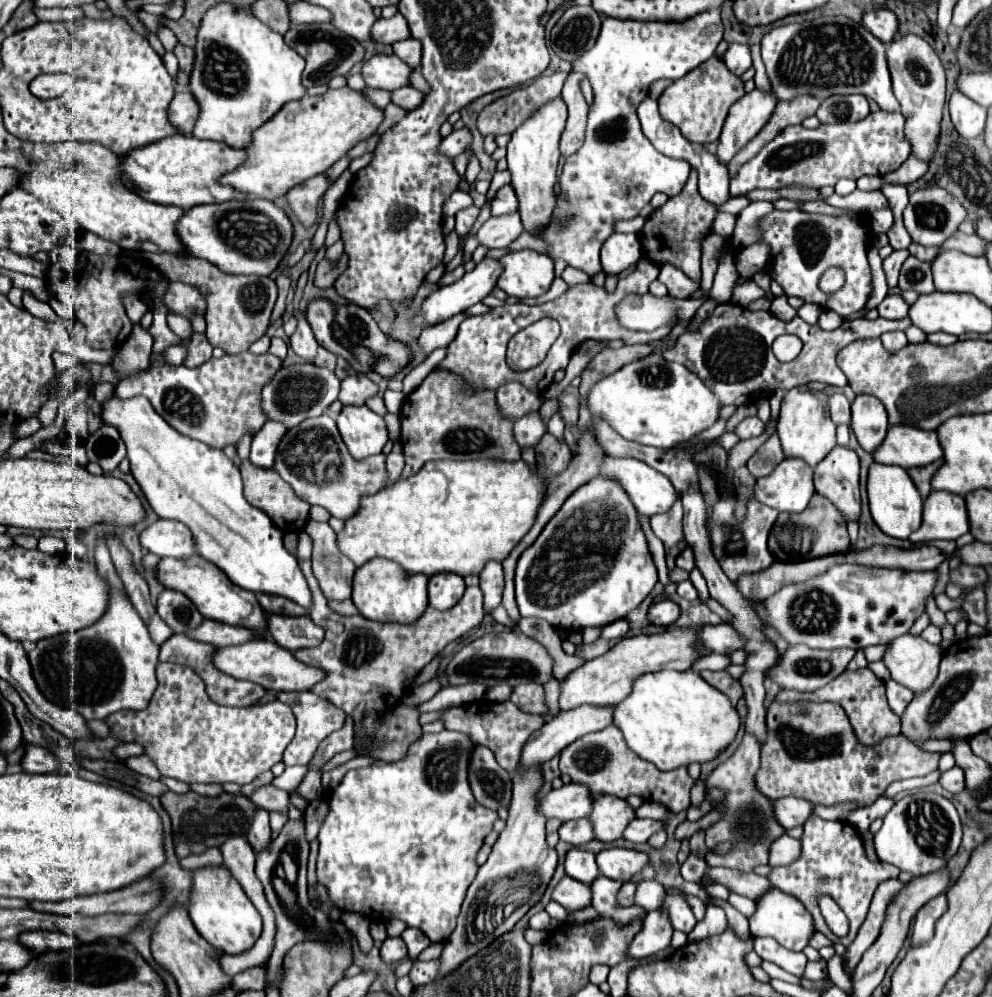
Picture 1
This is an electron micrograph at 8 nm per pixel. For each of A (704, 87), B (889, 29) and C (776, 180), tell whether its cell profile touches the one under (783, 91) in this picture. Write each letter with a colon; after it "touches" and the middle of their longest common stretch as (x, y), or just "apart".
A: apart
B: touches (873, 34)
C: touches (889, 110)

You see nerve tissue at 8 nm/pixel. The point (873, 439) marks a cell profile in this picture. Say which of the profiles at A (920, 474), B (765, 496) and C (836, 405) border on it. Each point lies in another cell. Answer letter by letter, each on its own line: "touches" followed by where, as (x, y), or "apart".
A: apart
B: apart
C: touches (850, 414)

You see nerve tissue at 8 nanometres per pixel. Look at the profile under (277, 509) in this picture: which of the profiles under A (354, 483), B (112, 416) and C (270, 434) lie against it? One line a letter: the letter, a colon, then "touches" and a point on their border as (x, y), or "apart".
A: touches (291, 486)
B: touches (257, 506)
C: touches (257, 466)

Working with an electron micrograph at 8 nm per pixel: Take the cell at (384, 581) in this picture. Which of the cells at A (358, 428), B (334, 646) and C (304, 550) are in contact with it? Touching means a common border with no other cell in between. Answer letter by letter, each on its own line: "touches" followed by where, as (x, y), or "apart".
A: apart
B: touches (391, 621)
C: apart

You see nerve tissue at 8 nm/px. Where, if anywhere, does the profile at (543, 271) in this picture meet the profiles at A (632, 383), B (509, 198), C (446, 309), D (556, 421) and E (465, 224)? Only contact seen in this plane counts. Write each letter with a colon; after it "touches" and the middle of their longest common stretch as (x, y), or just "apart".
A: apart
B: apart
C: touches (501, 272)
D: apart
E: apart

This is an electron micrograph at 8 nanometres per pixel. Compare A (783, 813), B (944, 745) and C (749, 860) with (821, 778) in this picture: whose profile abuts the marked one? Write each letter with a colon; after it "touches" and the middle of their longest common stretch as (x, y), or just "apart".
A: touches (796, 796)
B: touches (929, 750)
C: touches (755, 776)

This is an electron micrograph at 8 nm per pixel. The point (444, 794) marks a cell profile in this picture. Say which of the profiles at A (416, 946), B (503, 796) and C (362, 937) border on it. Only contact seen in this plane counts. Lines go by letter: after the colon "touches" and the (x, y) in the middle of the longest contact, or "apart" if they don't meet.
A: touches (422, 932)
B: touches (471, 788)
C: touches (359, 913)

